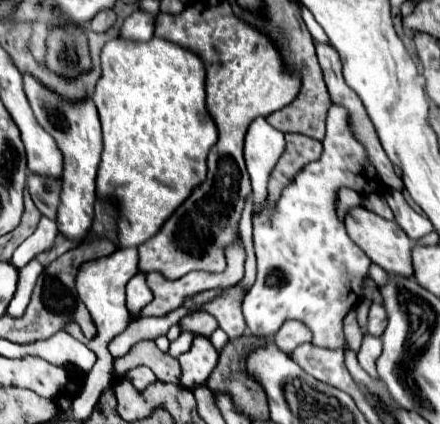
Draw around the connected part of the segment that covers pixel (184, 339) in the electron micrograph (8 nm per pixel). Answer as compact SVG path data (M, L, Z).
M181 333L173 343L171 343L171 349L169 349L169 355L173 355L173 357L179 357L181 353L185 353L187 349L189 349L189 345L191 345L191 337L193 337L193 333Z

